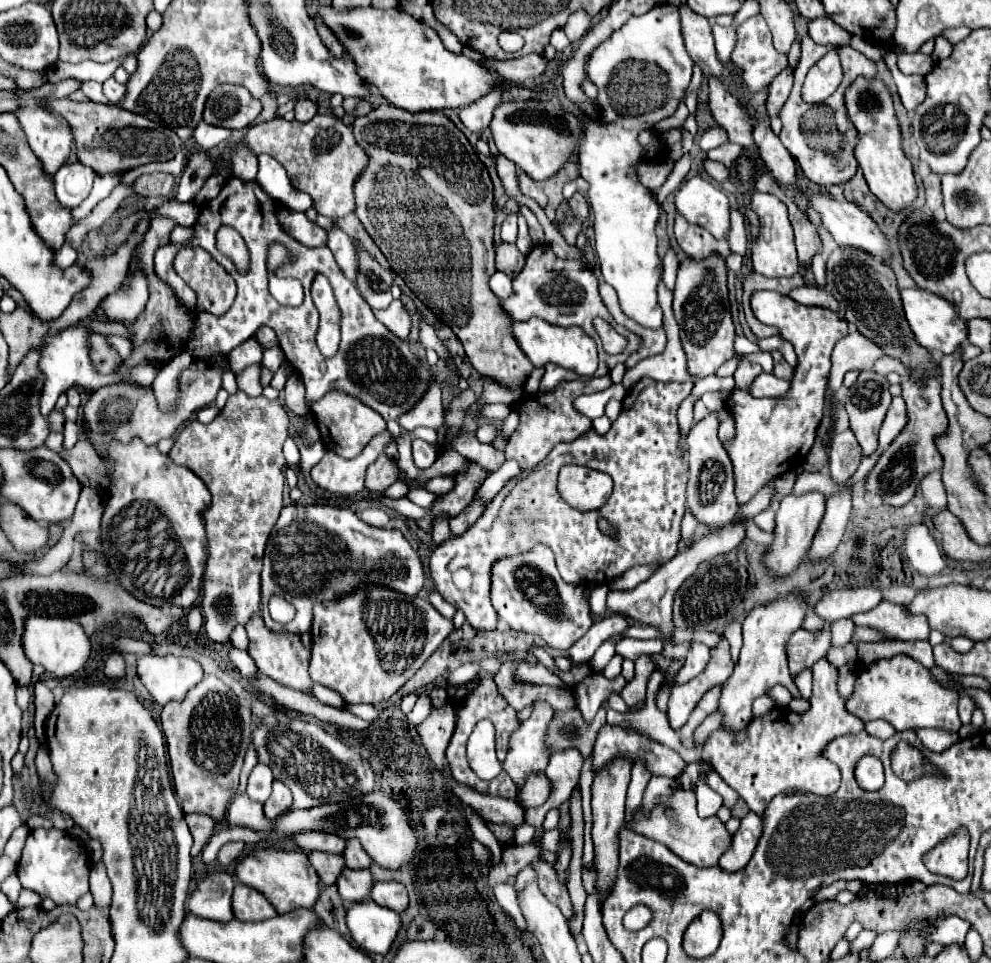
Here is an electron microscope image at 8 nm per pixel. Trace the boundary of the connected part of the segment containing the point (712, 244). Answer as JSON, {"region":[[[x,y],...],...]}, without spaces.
{"region":[[[676,213],[676,219],[674,219],[674,235],[676,235],[680,249],[688,257],[706,259],[712,251],[720,251],[724,257],[730,255],[726,241],[722,241],[722,245],[718,245],[716,239],[706,229],[688,223],[680,213]]]}

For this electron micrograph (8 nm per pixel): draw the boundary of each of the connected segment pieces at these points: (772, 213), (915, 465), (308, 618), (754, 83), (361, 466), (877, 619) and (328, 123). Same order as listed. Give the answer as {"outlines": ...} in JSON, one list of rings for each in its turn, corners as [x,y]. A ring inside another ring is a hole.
{"outlines":[[[[754,193],[752,195],[752,211],[758,215],[758,235],[752,239],[752,265],[756,273],[764,277],[788,277],[798,271],[804,271],[796,259],[794,249],[794,233],[788,219],[786,205],[768,193]]],[[[930,377],[926,381],[904,381],[902,383],[902,397],[908,407],[908,425],[892,441],[892,445],[882,453],[876,467],[872,469],[872,473],[866,479],[866,491],[878,493],[886,505],[892,505],[892,507],[906,505],[914,497],[914,491],[916,491],[920,479],[924,475],[928,475],[930,471],[942,467],[942,463],[944,463],[944,459],[934,443],[936,435],[944,435],[948,429],[948,417],[946,417],[946,411],[942,409],[940,389],[942,389],[940,381],[936,381],[934,377]],[[916,397],[924,397],[928,401],[928,409],[924,409],[924,411],[918,409],[914,403]]],[[[290,503],[282,509],[266,543],[262,569],[260,613],[268,629],[306,633],[312,625],[312,601],[338,597],[350,585],[378,583],[406,595],[416,595],[424,587],[424,565],[420,555],[398,529],[378,529],[364,523],[354,511],[326,505]],[[272,593],[286,597],[296,607],[294,621],[280,625],[268,613]]],[[[754,15],[754,17],[746,19],[742,25],[738,25],[736,47],[732,51],[730,61],[732,61],[732,67],[738,71],[738,77],[746,85],[746,89],[750,93],[758,93],[772,81],[772,77],[776,77],[788,65],[788,55],[786,53],[778,53],[774,49],[772,33],[770,33],[764,17],[762,15]]],[[[384,431],[370,441],[370,445],[364,449],[364,453],[358,455],[358,459],[344,459],[332,451],[326,451],[322,461],[312,467],[310,475],[314,483],[328,493],[356,495],[364,489],[368,465],[384,453],[388,443],[392,443],[392,435]]],[[[882,601],[868,613],[858,613],[852,621],[860,627],[870,627],[890,639],[928,639],[930,625],[924,615],[908,613],[904,603]]],[[[316,113],[310,121],[284,121],[282,117],[250,127],[244,141],[260,155],[268,153],[284,165],[288,177],[296,177],[298,189],[314,199],[320,215],[342,219],[354,213],[354,185],[368,165],[366,151],[356,143],[352,129],[330,113]]]]}

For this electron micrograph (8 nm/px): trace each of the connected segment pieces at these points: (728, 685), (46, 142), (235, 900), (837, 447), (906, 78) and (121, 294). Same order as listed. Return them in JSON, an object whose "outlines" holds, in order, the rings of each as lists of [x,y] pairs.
{"outlines":[[[[784,597],[782,601],[772,601],[768,605],[754,607],[742,625],[744,645],[740,651],[738,665],[734,667],[732,677],[722,687],[720,707],[718,711],[724,713],[724,725],[730,729],[740,729],[752,719],[752,701],[756,697],[766,695],[766,691],[773,686],[784,685],[794,699],[802,699],[786,661],[786,643],[790,641],[792,633],[800,629],[806,615],[806,605],[798,601],[798,597]]],[[[64,79],[60,83],[44,83],[38,89],[16,89],[18,97],[20,97],[20,107],[14,111],[14,115],[20,121],[20,127],[24,129],[30,149],[36,153],[36,157],[42,161],[44,171],[54,175],[68,159],[70,155],[70,147],[72,147],[72,133],[70,127],[66,125],[66,121],[52,113],[44,103],[48,103],[50,99],[60,99],[60,97],[68,97],[70,93],[74,93],[78,89],[78,81],[76,79]]],[[[236,883],[234,895],[232,895],[232,911],[238,921],[264,921],[270,919],[276,913],[276,909],[258,893],[256,889],[250,889],[242,883]]],[[[848,429],[840,435],[834,435],[830,445],[830,475],[838,487],[844,487],[850,481],[860,461],[862,461],[862,449],[854,433]]],[[[886,51],[884,55],[886,65],[890,67],[894,75],[894,83],[898,87],[898,95],[908,111],[914,111],[924,99],[926,99],[926,81],[918,75],[904,75],[896,65],[896,55],[892,51]]],[[[140,271],[134,273],[130,287],[120,289],[110,293],[104,301],[102,307],[108,317],[112,319],[122,319],[122,321],[132,321],[132,317],[138,317],[138,313],[144,309],[148,297],[146,289],[146,279]]]]}

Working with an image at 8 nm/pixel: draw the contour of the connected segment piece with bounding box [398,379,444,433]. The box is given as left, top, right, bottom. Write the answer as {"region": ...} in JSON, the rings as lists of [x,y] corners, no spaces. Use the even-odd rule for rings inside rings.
{"region":[[[432,379],[432,385],[428,387],[428,391],[424,395],[426,397],[422,397],[420,403],[414,405],[414,409],[410,409],[402,417],[398,417],[398,425],[410,433],[418,425],[432,427],[432,429],[438,429],[442,425],[442,419],[444,419],[442,393],[440,393],[440,387],[434,379]]]}

